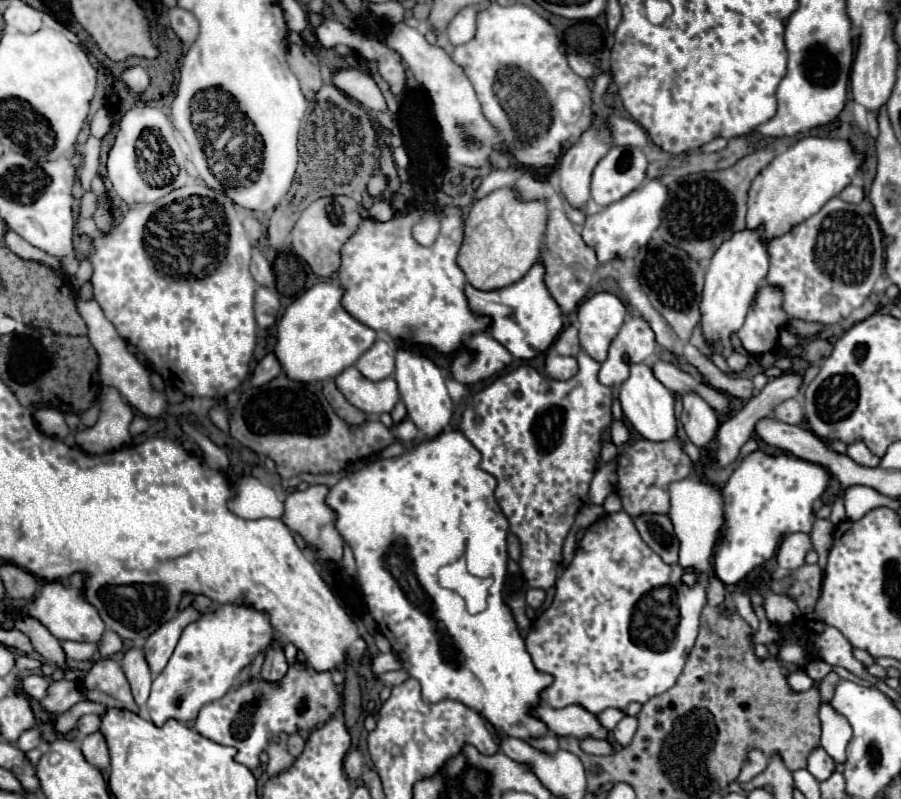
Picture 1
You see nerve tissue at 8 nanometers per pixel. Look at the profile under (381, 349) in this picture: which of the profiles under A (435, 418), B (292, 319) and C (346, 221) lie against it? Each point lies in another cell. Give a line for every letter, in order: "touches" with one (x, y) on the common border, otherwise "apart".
A: touches (394, 361)
B: touches (366, 351)
C: apart

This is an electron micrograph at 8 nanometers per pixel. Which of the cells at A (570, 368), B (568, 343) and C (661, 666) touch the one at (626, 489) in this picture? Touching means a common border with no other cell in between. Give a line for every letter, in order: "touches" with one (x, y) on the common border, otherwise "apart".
A: apart
B: apart
C: touches (627, 513)

